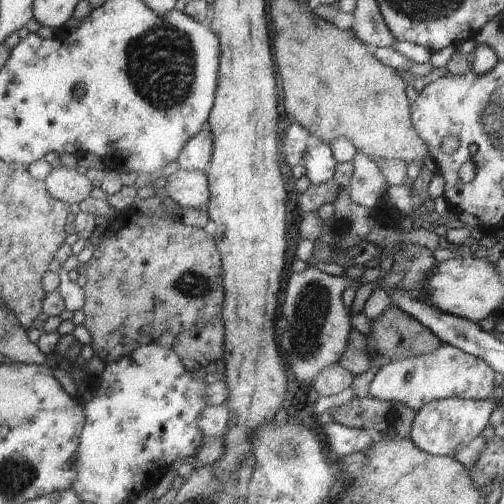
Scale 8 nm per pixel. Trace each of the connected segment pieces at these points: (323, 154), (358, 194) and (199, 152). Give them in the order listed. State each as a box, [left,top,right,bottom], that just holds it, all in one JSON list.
[[303,139,336,185],[348,153,390,209],[178,123,212,173]]

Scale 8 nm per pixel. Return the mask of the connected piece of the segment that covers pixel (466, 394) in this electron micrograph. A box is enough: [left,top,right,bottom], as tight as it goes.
[368,343,495,411]

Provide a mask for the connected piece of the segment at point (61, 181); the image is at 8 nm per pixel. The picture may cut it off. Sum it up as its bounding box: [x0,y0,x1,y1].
[46,167,96,205]

